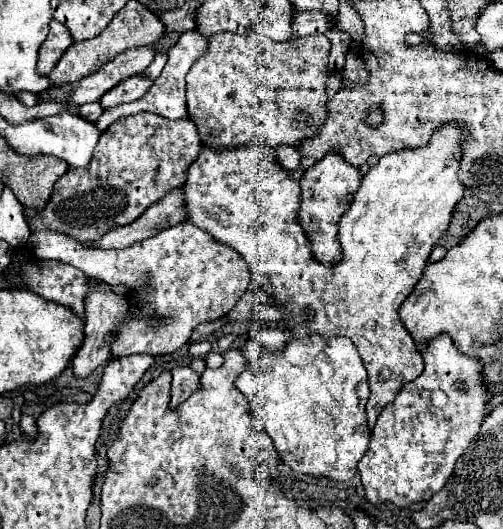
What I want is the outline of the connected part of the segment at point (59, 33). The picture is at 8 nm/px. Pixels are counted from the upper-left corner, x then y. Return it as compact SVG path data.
M51 20L51 32L39 48L37 72L43 76L47 72L51 72L51 68L57 64L57 60L63 56L63 52L71 44L73 44L73 40L71 40L71 34L67 32L67 28L63 28L63 24L59 24L57 20Z

